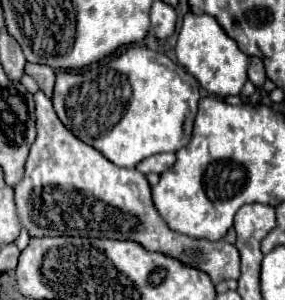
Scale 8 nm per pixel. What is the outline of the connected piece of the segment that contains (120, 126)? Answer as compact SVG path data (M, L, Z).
M136 45L130 49L126 47L126 51L122 51L120 55L114 55L104 63L92 65L86 71L56 71L56 87L52 95L52 103L60 121L80 141L102 151L102 155L118 167L134 167L150 155L178 151L187 145L192 135L198 99L200 93L196 79L180 73L180 69L166 55L158 55L146 47Z

